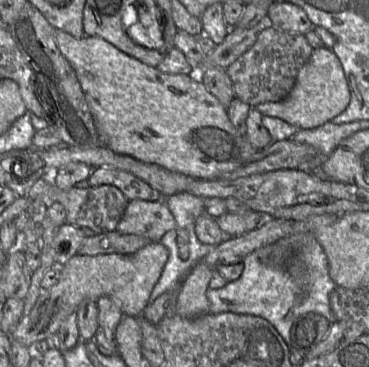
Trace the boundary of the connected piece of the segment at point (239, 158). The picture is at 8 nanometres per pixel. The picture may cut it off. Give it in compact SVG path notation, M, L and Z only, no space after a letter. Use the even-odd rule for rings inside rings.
M55 29L54 37L81 86L98 133L99 144L118 154L155 164L201 180L218 179L250 160L257 151L229 119L227 108L199 79L198 74L163 73L120 51L100 37L74 36Z

